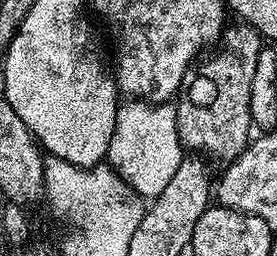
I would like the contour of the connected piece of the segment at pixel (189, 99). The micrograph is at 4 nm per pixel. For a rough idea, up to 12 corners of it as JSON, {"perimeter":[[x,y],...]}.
{"perimeter":[[225,26],[184,76],[180,144],[224,165],[254,131],[260,32]]}

